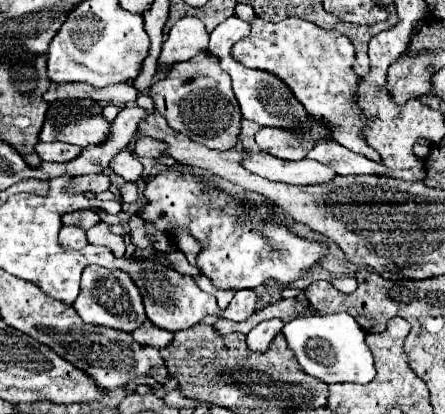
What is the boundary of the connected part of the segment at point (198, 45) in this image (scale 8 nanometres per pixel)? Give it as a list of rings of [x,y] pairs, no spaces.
[[[181,18],[173,24],[167,42],[163,44],[161,56],[159,56],[159,68],[157,74],[165,74],[167,68],[175,62],[191,60],[199,52],[207,50],[209,34],[199,18]]]

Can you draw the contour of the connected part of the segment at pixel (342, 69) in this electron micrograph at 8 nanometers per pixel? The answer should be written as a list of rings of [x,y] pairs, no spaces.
[[[255,18],[251,24],[251,36],[233,46],[233,56],[247,68],[257,68],[283,80],[311,116],[333,128],[333,140],[355,154],[381,162],[381,156],[361,138],[367,118],[355,106],[355,88],[359,76],[355,76],[351,70],[355,52],[345,34],[337,30],[323,30],[301,18],[285,18],[279,24]]]

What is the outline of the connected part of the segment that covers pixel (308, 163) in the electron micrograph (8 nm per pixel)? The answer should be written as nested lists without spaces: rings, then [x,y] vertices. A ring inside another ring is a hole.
[[[249,152],[241,164],[271,182],[285,182],[285,184],[323,184],[327,180],[335,178],[335,172],[315,160],[299,160],[299,162],[287,162],[279,160],[265,152]]]

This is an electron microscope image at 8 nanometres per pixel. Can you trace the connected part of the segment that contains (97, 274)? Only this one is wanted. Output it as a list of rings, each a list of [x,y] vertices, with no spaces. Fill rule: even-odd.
[[[87,266],[81,276],[81,292],[77,300],[73,302],[73,308],[85,322],[93,324],[103,324],[109,328],[117,328],[123,332],[133,332],[143,324],[145,308],[141,300],[139,288],[135,288],[135,282],[131,276],[125,276],[127,272],[123,270],[107,270],[101,266]]]

